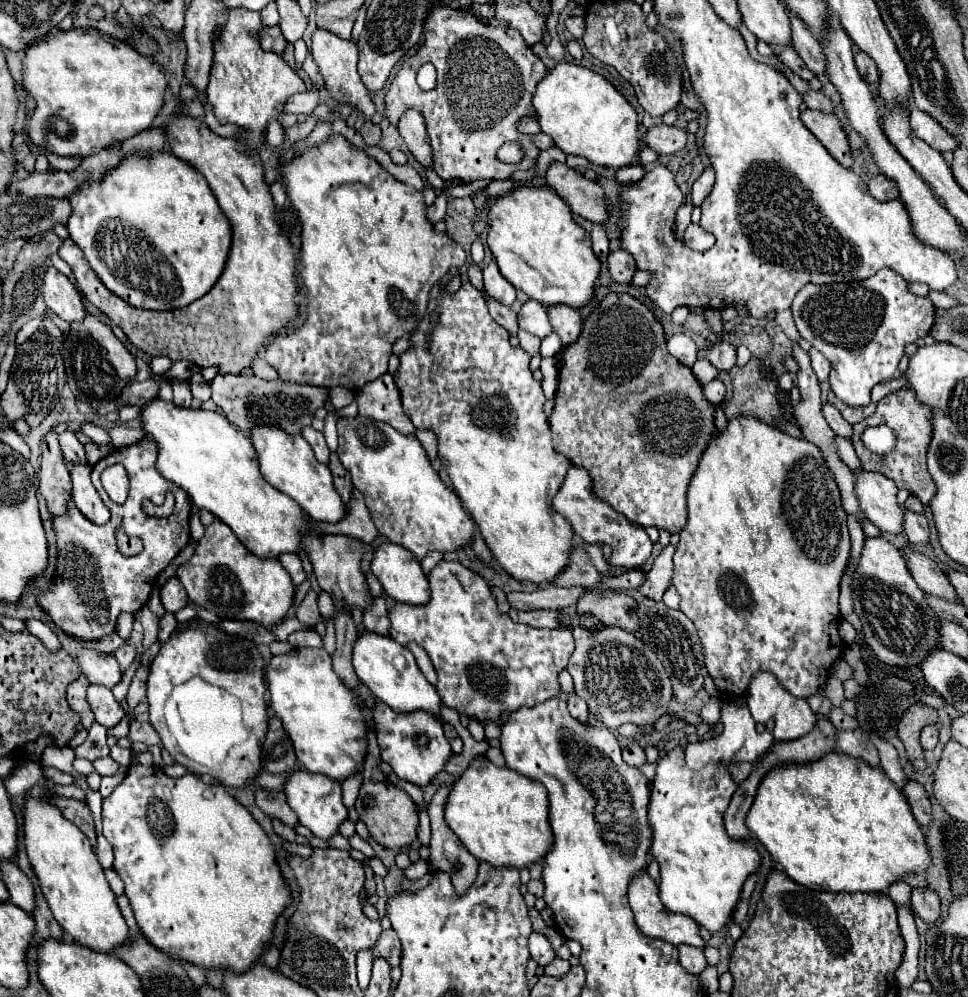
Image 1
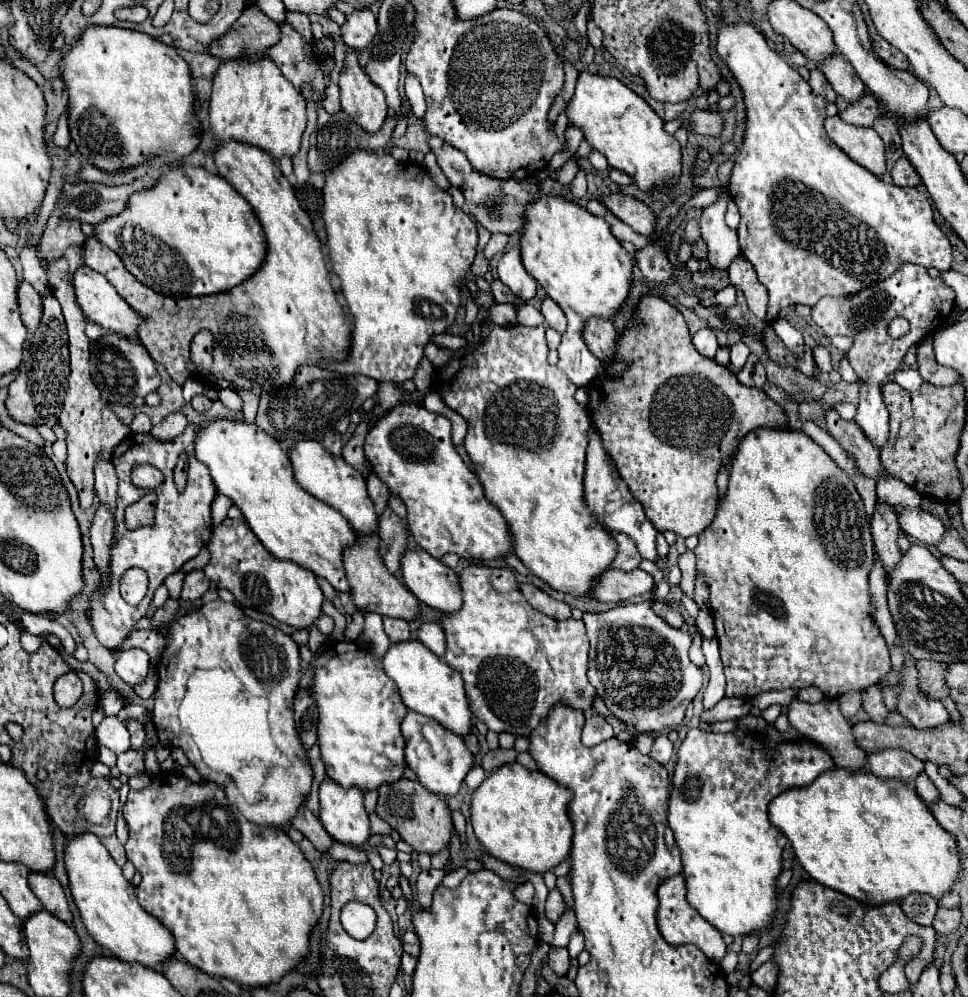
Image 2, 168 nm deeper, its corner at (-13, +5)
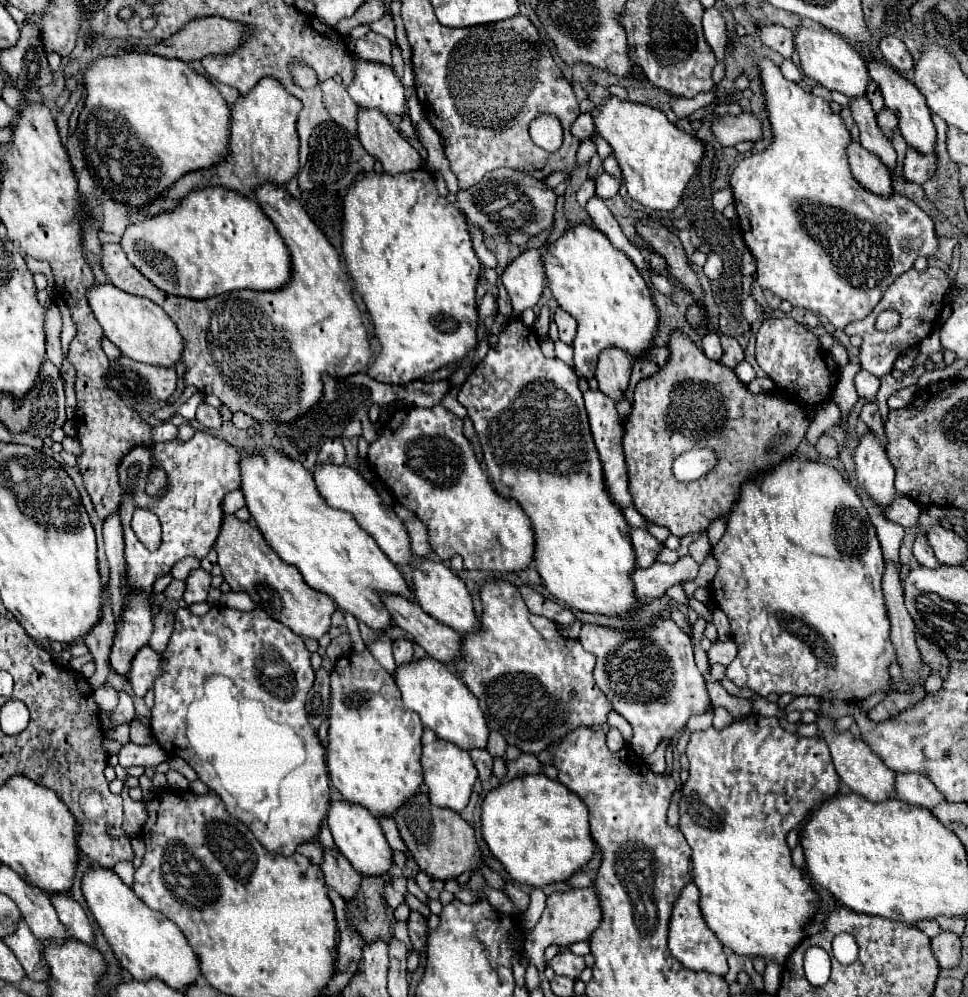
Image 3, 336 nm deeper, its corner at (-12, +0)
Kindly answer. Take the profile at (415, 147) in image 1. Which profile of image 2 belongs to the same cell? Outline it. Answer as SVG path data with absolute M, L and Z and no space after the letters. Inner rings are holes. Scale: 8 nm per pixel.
M435 135L427 137L427 145L435 153L439 167L443 169L443 173L451 181L451 185L463 193L467 213L471 213L489 233L507 233L509 235L509 233L521 231L525 205L535 199L539 183L535 183L531 179L521 179L521 181L519 179L515 179L515 181L513 179L507 179L507 181L491 179L491 177L475 171L471 167L471 163L467 163L467 157L461 151L447 145L443 139L439 139Z

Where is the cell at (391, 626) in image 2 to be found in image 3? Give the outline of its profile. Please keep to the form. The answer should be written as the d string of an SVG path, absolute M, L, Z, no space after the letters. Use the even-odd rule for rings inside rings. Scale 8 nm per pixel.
M396 640L394 642L394 660L396 660L398 666L410 664L414 660L414 648L408 640Z

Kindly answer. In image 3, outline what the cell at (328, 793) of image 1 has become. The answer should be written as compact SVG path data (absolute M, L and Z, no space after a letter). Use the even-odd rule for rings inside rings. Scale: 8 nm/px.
M332 802L328 812L328 828L334 836L338 850L348 858L356 872L364 876L386 876L392 868L392 848L388 846L378 820L362 806L348 802Z

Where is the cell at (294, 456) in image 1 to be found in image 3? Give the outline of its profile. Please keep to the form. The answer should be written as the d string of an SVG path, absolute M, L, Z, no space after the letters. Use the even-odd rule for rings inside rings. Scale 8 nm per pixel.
M316 466L314 480L316 480L318 492L326 498L326 502L336 510L350 512L354 520L360 524L360 528L364 528L376 540L376 544L394 564L402 566L412 562L414 554L410 550L410 536L404 522L396 516L396 512L390 506L384 506L378 492L360 476L358 470L348 466Z

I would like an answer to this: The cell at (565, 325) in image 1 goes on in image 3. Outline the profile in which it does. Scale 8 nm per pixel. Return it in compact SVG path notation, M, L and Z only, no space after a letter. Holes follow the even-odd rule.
M608 348L598 358L598 366L596 366L598 390L604 392L612 402L620 402L628 388L630 370L632 370L632 364L626 352L618 348Z

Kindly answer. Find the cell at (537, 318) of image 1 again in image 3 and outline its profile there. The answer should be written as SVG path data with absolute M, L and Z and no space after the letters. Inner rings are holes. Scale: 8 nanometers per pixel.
M558 308L554 312L554 322L558 324L558 330L560 330L560 340L566 342L566 344L572 344L574 342L574 336L576 336L576 320L562 308Z

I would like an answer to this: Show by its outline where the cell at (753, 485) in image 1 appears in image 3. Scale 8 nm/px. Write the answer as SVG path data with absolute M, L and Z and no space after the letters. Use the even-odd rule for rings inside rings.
M784 460L778 468L758 476L756 480L750 480L742 484L742 492L738 502L734 504L728 526L720 542L712 548L720 570L716 578L712 580L712 602L722 608L730 620L732 626L732 638L738 642L740 650L732 664L726 666L726 676L736 686L746 686L758 692L760 696L768 696L770 692L784 694L790 692L792 696L816 696L816 698L838 698L844 702L860 702L880 690L886 690L890 684L890 672L888 668L898 662L896 650L890 640L890 620L886 612L886 600L882 594L882 576L884 576L884 560L880 542L876 538L874 524L870 522L870 516L856 494L856 490L848 484L848 480L832 466L818 464L818 462L806 462L806 460Z

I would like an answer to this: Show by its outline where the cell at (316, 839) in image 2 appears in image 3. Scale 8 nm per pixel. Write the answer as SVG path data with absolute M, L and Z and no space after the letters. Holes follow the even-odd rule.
M324 850L322 870L326 876L326 886L334 888L342 898L354 900L358 898L358 888L362 876L352 868L352 864L338 850Z

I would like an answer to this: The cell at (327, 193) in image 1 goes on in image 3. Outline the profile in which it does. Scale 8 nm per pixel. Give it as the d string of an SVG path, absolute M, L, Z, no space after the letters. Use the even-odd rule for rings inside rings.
M420 168L394 176L384 172L358 176L356 184L344 198L342 252L350 278L372 316L376 336L382 346L380 354L374 356L368 368L368 376L372 380L400 386L448 364L462 362L478 346L478 258L462 212L454 208L448 198L438 194L428 170Z

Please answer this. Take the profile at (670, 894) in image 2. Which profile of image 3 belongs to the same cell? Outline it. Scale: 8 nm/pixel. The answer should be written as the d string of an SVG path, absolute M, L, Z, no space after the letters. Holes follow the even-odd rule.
M686 884L680 898L676 900L676 906L672 910L670 918L670 936L668 936L668 948L674 958L682 962L684 968L694 972L708 972L726 976L728 974L728 962L726 954L722 952L722 942L716 938L716 934L706 926L706 920L700 910L700 892L696 884Z

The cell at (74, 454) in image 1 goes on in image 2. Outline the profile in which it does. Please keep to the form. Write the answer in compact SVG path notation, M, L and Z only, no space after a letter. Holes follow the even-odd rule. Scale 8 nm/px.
M99 457L95 463L95 491L101 499L101 503L107 503L111 509L115 509L115 469L113 463L105 457Z

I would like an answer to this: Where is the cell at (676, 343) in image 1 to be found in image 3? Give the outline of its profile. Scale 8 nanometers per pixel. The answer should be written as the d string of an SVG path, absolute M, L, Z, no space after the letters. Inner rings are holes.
M710 332L710 334L706 334L704 338L702 338L702 350L704 350L704 354L710 358L710 360L720 360L722 358L722 346L720 346L720 338L714 334L714 332Z

